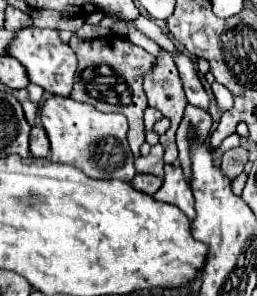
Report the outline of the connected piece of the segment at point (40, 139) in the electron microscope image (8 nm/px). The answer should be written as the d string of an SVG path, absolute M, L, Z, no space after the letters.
M36 124L30 132L30 154L35 158L47 158L50 152L50 142L40 124Z

